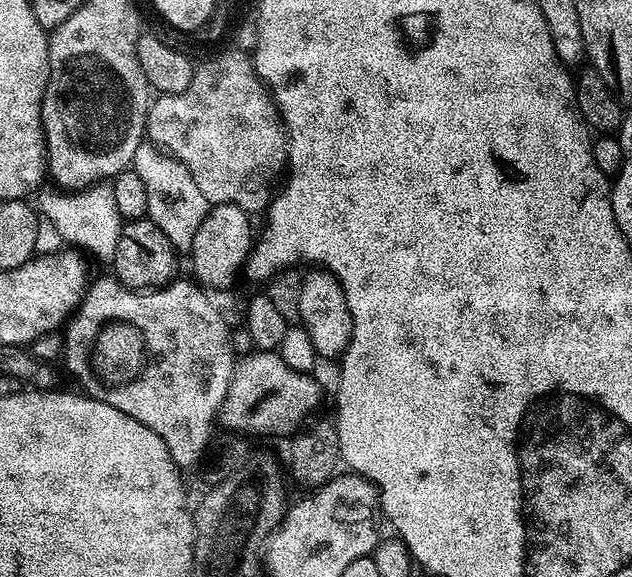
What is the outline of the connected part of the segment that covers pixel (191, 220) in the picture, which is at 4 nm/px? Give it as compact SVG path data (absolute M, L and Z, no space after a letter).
M145 142L138 146L132 159L132 170L145 183L148 215L164 234L166 234L173 248L180 252L189 251L198 227L205 220L209 210L209 203L204 194L194 182L193 175L186 170L186 166L178 163L171 156L165 156L155 145Z

